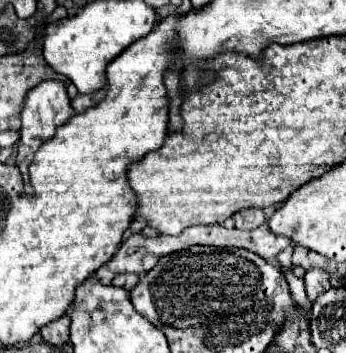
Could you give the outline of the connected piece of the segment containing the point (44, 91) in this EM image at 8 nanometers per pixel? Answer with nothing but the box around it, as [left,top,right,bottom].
[16,80,74,192]

